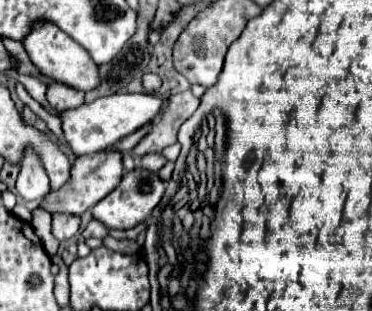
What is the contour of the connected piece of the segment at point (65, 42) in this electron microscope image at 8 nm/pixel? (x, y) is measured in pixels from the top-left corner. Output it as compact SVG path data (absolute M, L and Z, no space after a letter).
M35 22L29 30L29 34L21 40L21 44L25 46L31 62L39 68L39 72L55 82L63 82L69 84L77 90L91 90L97 86L97 64L93 64L93 60L89 58L89 54L71 38L67 36L61 28L57 28L51 22Z

